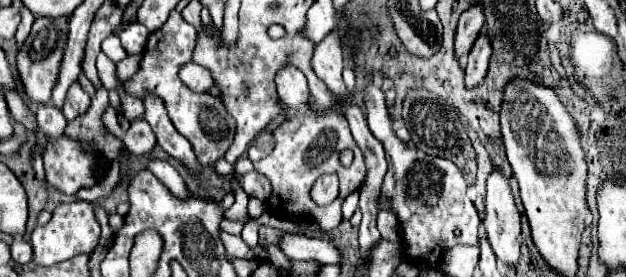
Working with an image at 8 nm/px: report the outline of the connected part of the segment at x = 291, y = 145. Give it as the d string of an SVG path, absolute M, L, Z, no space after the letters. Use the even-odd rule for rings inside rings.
M293 64L281 66L275 74L275 84L277 84L277 92L283 104L287 104L287 122L283 122L283 126L279 126L273 132L273 140L275 140L273 152L261 158L259 162L255 162L255 170L267 176L271 182L271 196L265 200L265 206L269 212L277 216L283 216L289 220L307 218L307 220L317 222L323 230L333 230L343 220L341 216L343 200L347 198L349 192L357 190L363 182L363 176L365 176L363 156L343 116L337 116L335 112L329 112L325 116L311 114L311 110L307 108L307 100L309 100L307 78L297 66ZM345 148L351 148L355 152L355 162L349 168L343 168L339 164L339 152ZM333 172L339 176L339 196L329 206L319 206L311 198L311 188L317 178L321 178L323 174L333 174Z

